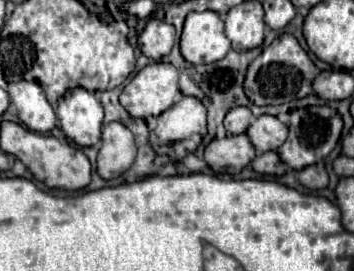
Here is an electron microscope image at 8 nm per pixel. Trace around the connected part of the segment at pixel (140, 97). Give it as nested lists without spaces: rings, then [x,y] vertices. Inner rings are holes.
[[[151,62],[123,88],[121,106],[133,118],[159,116],[179,98],[179,72],[169,62]]]

